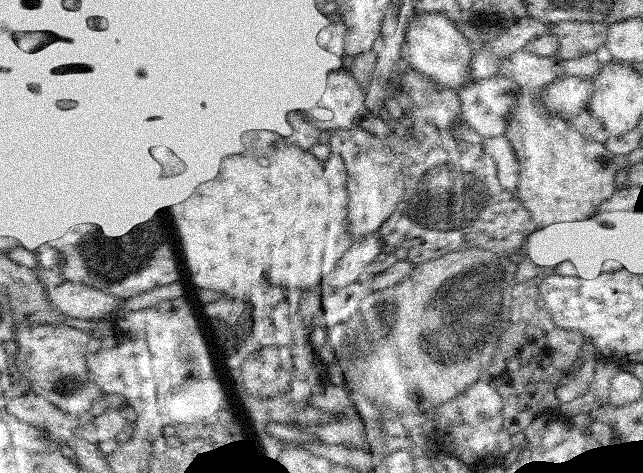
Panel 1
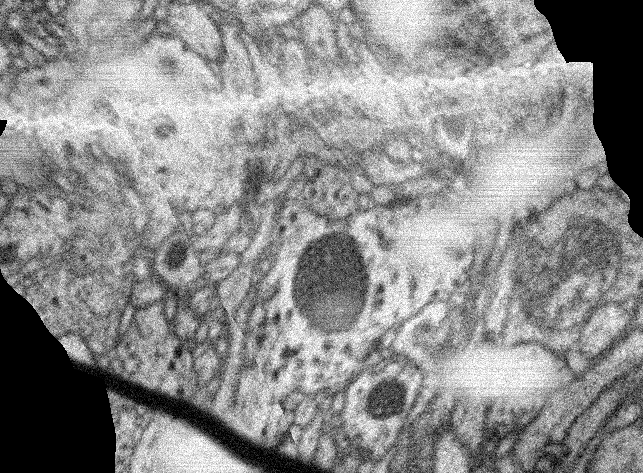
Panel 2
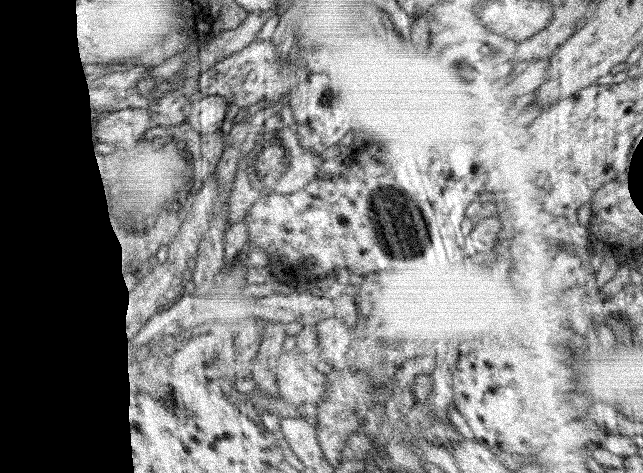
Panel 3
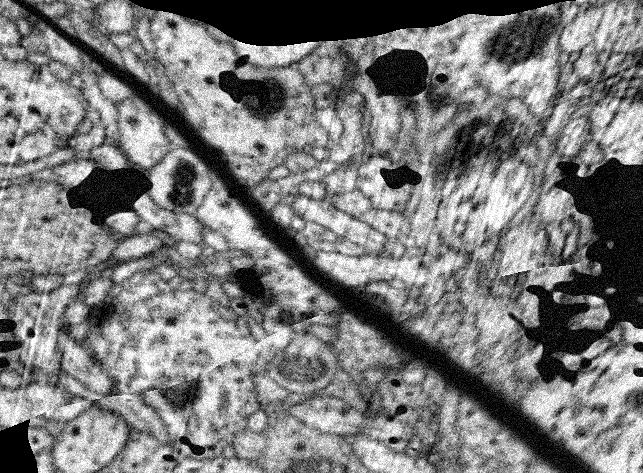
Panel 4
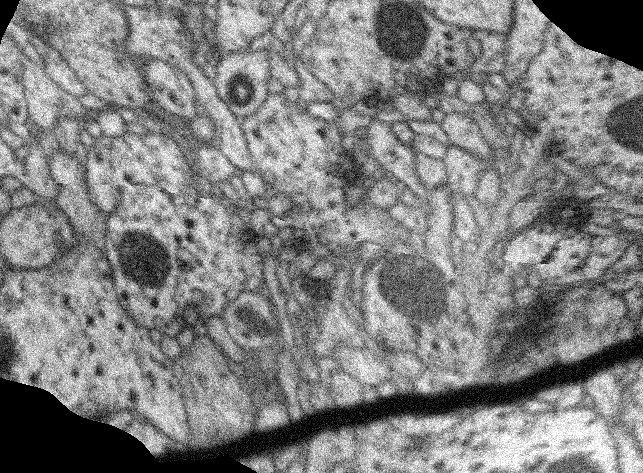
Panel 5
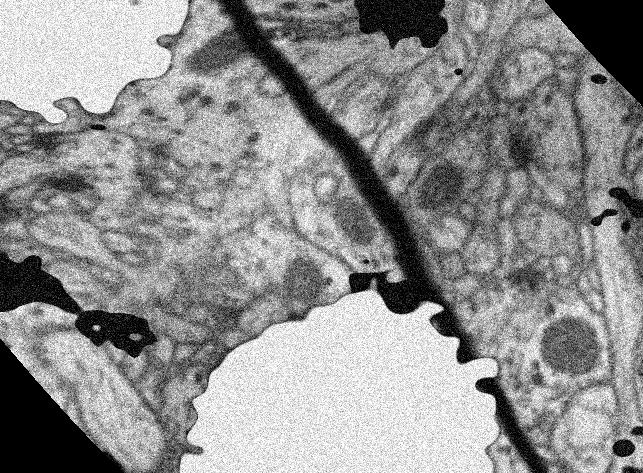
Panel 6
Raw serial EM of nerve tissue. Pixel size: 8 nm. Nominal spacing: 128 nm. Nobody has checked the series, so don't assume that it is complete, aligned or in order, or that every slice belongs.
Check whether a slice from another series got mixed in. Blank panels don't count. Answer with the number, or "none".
1

